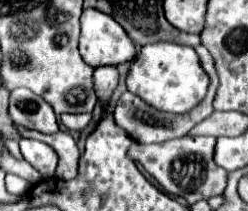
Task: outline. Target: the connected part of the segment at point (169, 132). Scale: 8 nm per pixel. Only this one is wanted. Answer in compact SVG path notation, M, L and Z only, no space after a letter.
M202 45L196 47L196 53L200 55L202 67L210 78L210 89L208 89L206 99L204 99L194 111L190 111L190 113L186 113L186 115L160 113L158 109L150 107L148 103L144 103L144 101L142 101L140 97L136 97L136 95L130 95L130 105L128 105L128 99L122 99L122 101L116 103L116 125L120 125L120 127L128 127L130 137L132 137L134 141L138 141L138 143L164 143L164 141L168 141L168 139L184 137L184 135L188 135L188 131L190 131L196 123L204 121L204 119L214 111L214 109L212 109L212 101L214 101L214 95L216 95L216 89L218 89L219 85L219 78L214 66L214 59L212 59L212 55L210 55Z

